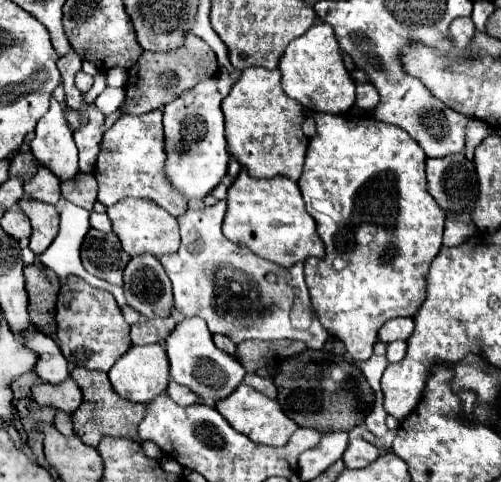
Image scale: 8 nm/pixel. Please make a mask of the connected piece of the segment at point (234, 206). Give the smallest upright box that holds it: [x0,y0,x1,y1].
[223,168,325,268]

